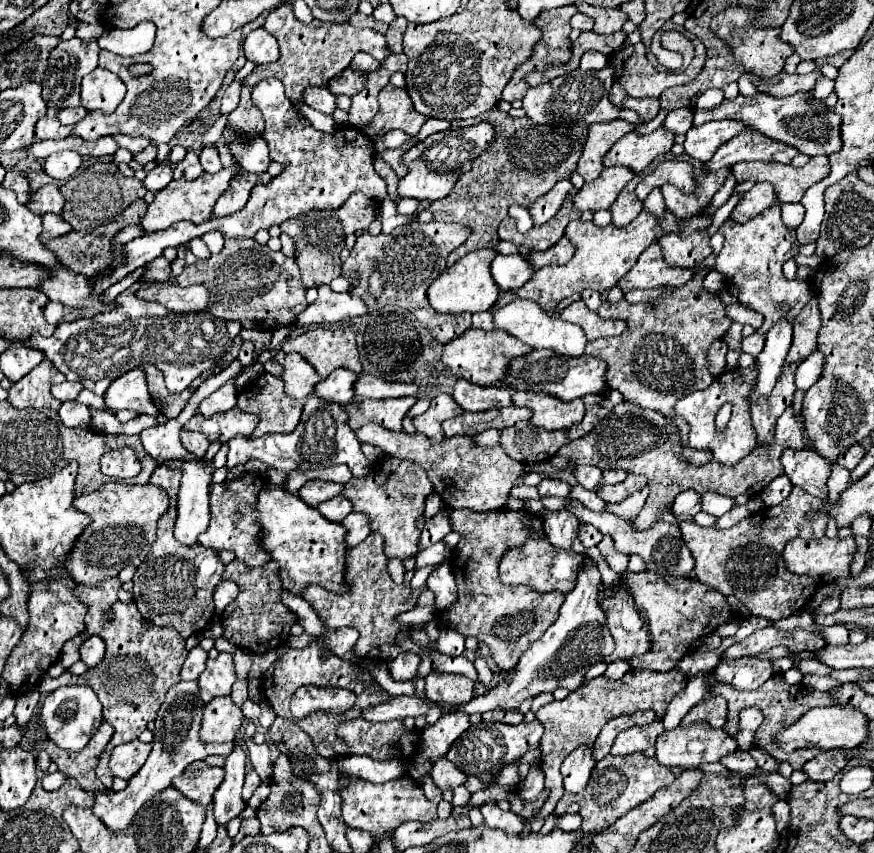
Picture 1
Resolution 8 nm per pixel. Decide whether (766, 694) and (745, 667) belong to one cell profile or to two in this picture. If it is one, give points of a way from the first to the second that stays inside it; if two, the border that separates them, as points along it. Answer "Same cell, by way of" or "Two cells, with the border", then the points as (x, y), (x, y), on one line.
Two cells, with the border (711, 672), (713, 681), (721, 683), (721, 685), (730, 685), (733, 689), (739, 691), (757, 690), (773, 675)

